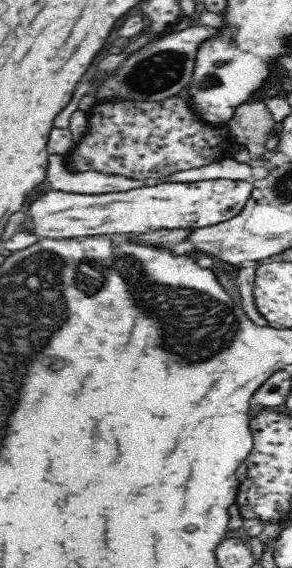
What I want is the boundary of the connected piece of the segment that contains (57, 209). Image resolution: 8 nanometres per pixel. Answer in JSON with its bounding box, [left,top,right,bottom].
[23,179,253,239]

